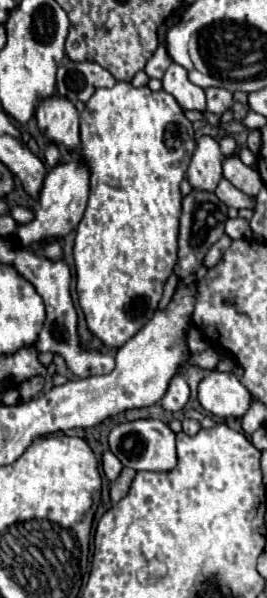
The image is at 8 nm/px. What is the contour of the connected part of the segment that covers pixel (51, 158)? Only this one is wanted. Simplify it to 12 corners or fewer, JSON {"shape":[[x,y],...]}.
{"shape":[[47,142],[45,160],[49,166],[61,162],[61,150],[57,144]]}

